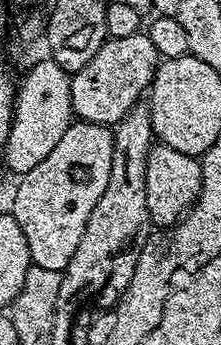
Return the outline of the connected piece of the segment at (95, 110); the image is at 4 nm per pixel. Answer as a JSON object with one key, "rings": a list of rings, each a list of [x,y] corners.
{"rings":[[[146,33],[134,37],[118,37],[105,39],[104,43],[71,76],[72,110],[77,120],[85,123],[103,123],[115,125],[120,122],[135,103],[141,102],[140,95],[152,86],[156,68],[161,62],[160,54],[154,49],[150,37]]]}

